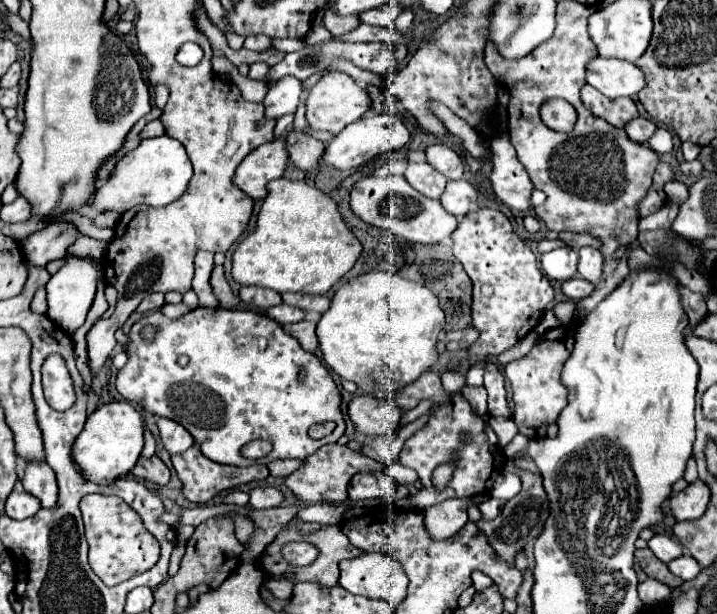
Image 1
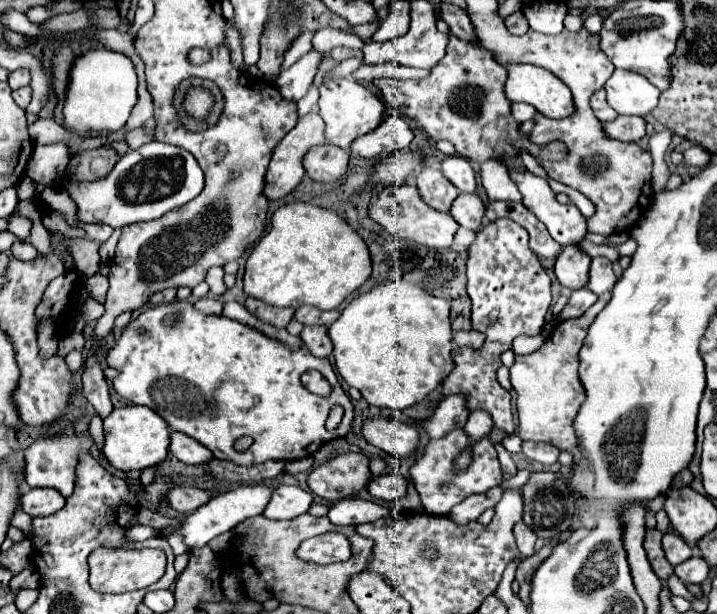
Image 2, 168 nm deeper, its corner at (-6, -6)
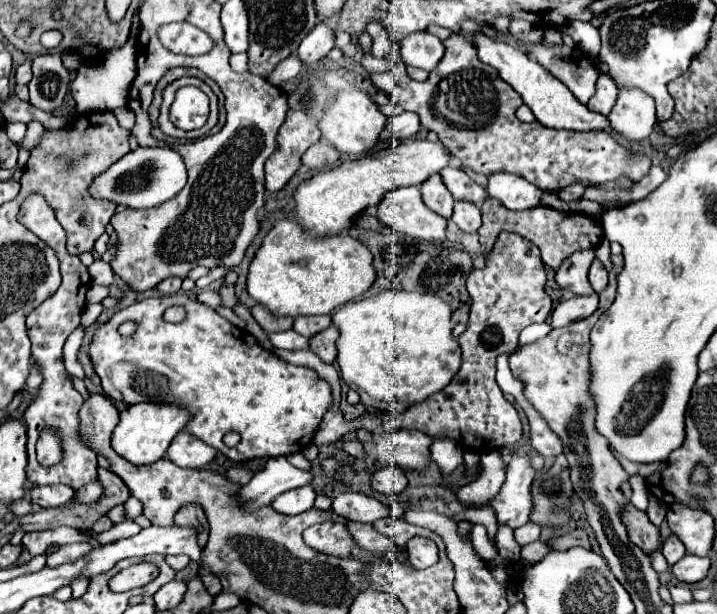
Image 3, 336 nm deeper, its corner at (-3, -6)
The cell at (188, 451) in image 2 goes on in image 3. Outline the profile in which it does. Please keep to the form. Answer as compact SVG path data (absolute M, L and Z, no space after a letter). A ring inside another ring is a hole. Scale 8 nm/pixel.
M180 431L170 443L166 457L184 469L202 469L216 457L216 449L206 445L202 439L192 437L188 431Z

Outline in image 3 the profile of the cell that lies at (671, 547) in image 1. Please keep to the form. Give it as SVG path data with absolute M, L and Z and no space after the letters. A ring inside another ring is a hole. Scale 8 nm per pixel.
M670 535L662 545L662 553L664 553L668 565L674 565L676 561L680 561L686 555L686 547L676 535Z

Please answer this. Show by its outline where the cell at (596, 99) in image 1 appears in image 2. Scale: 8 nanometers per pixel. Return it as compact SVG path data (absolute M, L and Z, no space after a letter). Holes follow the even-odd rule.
M601 89L601 91L595 91L593 95L591 95L591 109L593 109L593 113L597 115L597 119L599 121L605 121L607 123L607 119L615 119L617 117L617 113L609 107L609 103L605 101L605 91Z

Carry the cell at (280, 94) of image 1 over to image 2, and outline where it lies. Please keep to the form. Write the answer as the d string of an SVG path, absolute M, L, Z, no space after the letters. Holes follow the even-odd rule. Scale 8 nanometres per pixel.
M313 49L303 59L299 59L295 65L285 69L283 75L277 79L275 87L279 93L283 93L283 99L287 103L297 103L307 95L307 91L313 83L313 77L317 73L319 59L321 59L321 53L317 53Z

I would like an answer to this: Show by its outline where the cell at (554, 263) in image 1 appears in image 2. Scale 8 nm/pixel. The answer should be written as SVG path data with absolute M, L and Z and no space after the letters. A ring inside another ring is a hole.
M575 245L565 247L555 261L555 275L559 283L567 289L581 289L587 285L587 273L589 273L591 259L579 251Z

